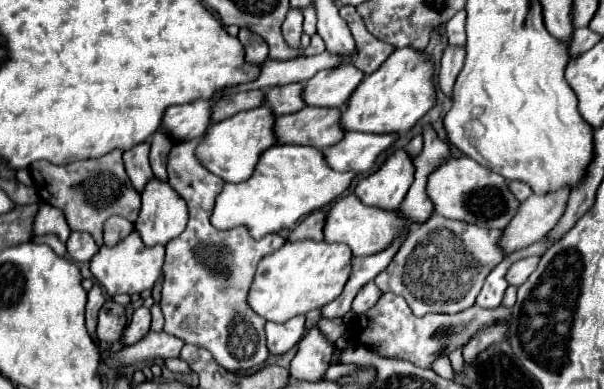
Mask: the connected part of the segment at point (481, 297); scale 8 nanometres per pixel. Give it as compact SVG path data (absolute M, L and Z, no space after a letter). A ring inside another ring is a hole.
M541 239L541 241L537 241L535 245L531 245L529 249L517 251L517 253L513 253L511 257L503 259L503 261L487 275L487 279L485 279L485 283L483 283L483 289L479 291L475 303L477 303L479 307L485 307L485 309L495 309L495 307L499 307L499 305L501 305L501 299L503 299L503 293L505 293L505 289L507 289L505 273L507 273L509 265L511 265L513 261L521 259L521 257L527 257L527 255L533 255L533 253L539 255L543 249L545 249L545 247L543 247L543 239Z

